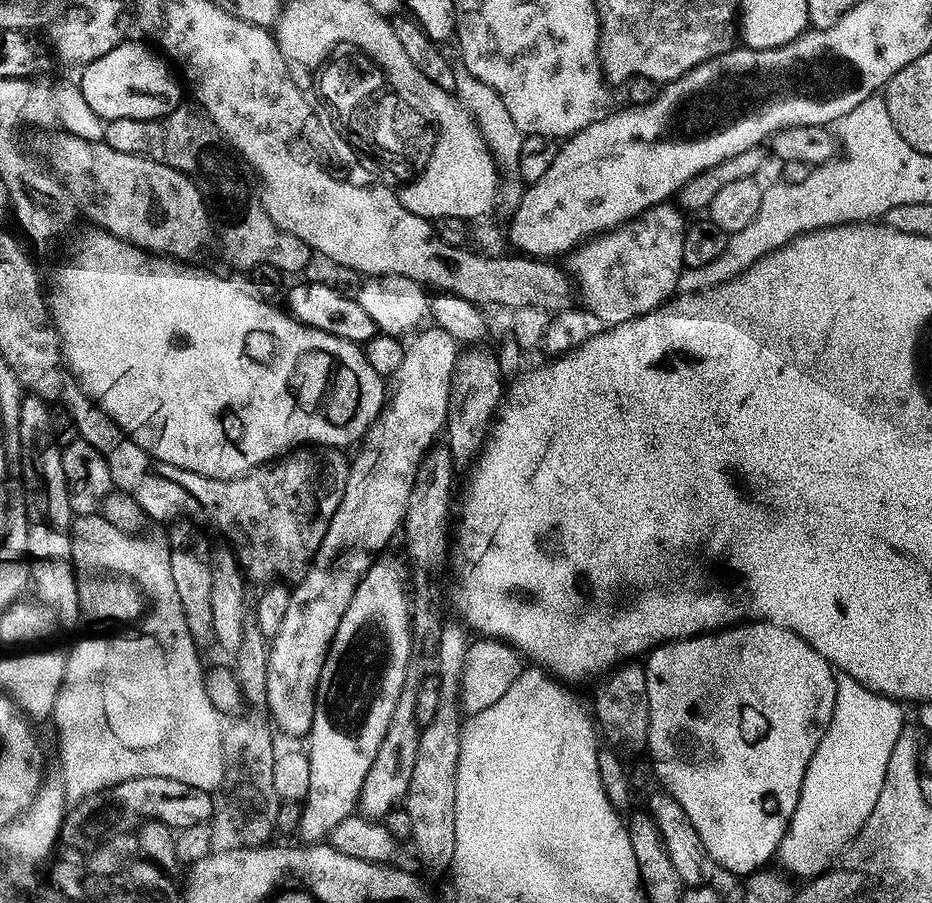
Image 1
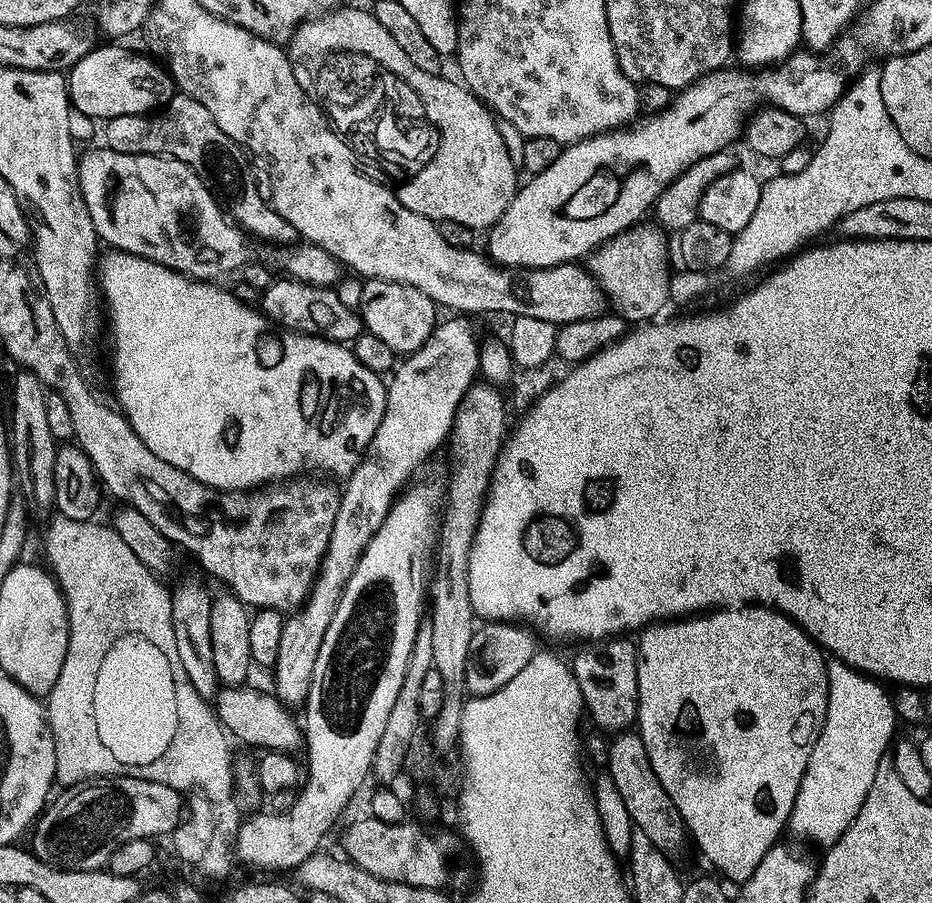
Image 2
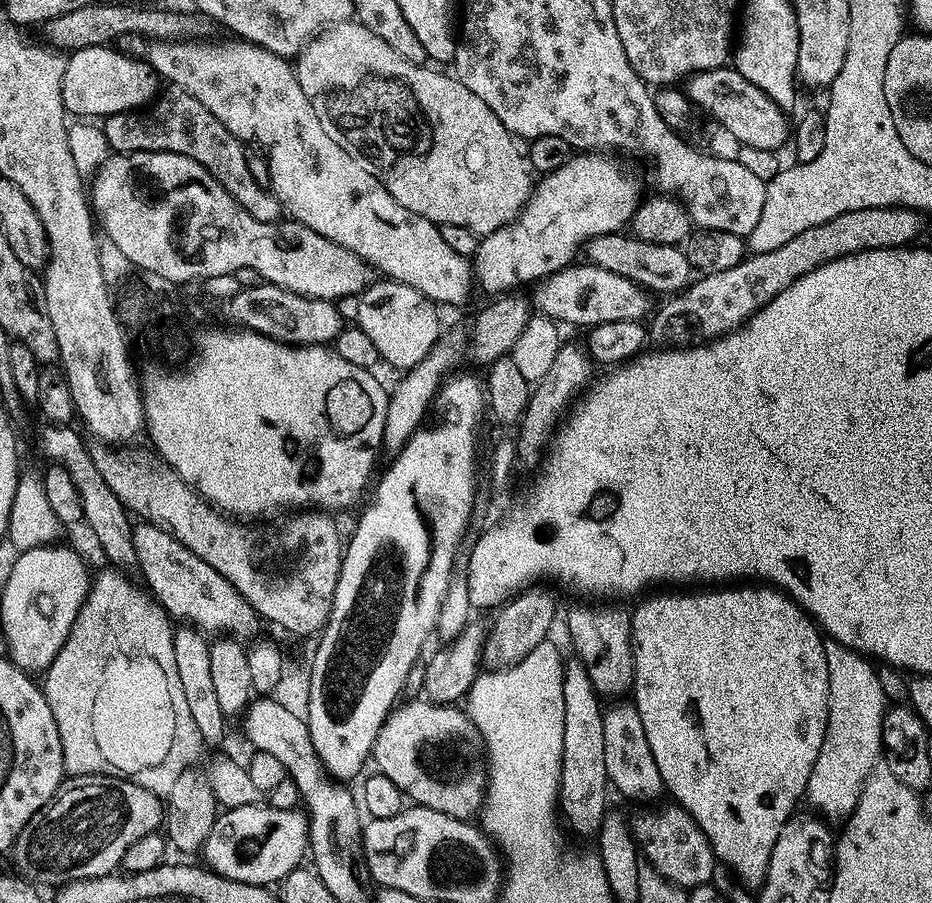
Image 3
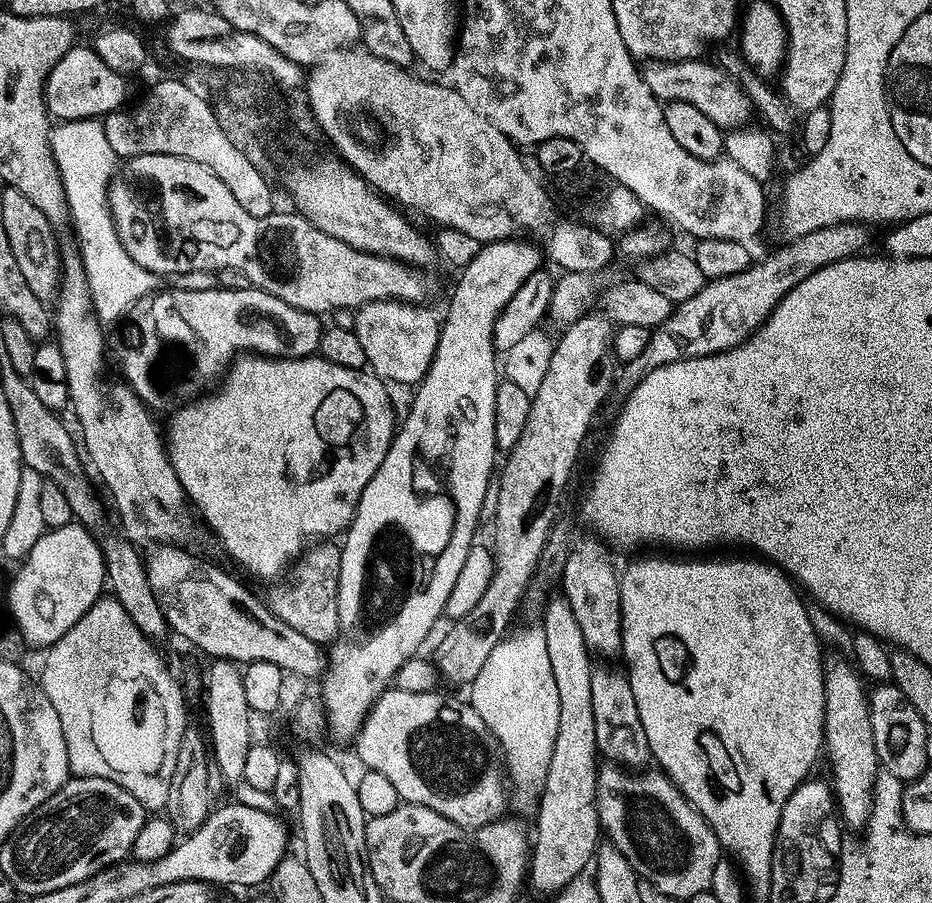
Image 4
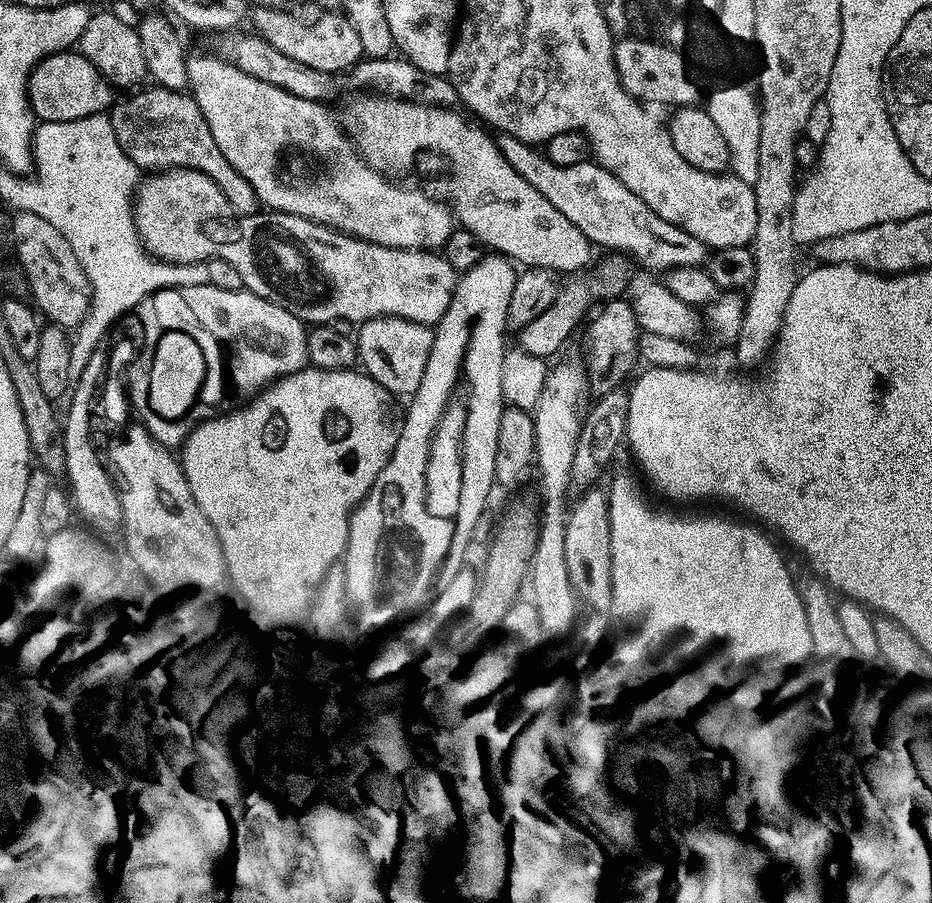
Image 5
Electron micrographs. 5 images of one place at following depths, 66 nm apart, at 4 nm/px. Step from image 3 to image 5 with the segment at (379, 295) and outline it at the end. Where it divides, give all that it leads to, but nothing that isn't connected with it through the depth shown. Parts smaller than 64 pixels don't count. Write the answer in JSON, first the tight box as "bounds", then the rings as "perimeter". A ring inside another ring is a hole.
{"bounds":[357,316,433,396],"perimeter":[[[383,316],[364,321],[357,332],[359,363],[376,384],[396,396],[411,396],[420,388],[426,362],[429,361],[430,346],[433,345],[433,329],[429,325],[410,322],[397,316]]]}

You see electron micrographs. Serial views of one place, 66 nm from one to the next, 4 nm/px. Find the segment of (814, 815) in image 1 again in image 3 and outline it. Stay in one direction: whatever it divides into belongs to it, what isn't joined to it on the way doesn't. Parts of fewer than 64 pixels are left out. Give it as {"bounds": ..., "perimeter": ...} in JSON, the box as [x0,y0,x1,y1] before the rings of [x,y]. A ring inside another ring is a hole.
{"bounds":[806,638,886,821],"perimeter":[[[831,638],[825,639],[824,649],[828,667],[828,725],[822,742],[822,750],[818,750],[818,762],[814,762],[814,770],[808,779],[806,800],[809,800],[814,807],[820,808],[816,810],[821,817],[829,821],[840,819],[843,821],[856,809],[860,792],[864,788],[864,780],[881,759],[884,747],[882,726],[886,711],[886,697],[882,690],[882,682],[878,682],[876,677],[877,669],[869,657],[855,652],[852,648],[842,646],[842,642]]]}

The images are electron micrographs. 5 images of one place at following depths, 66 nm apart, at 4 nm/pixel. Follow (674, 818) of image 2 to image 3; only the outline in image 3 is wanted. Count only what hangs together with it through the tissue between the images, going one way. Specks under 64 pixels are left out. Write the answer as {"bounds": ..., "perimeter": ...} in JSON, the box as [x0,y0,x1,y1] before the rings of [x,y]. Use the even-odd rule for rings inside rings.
{"bounds":[603,702,665,800],"perimeter":[[[616,702],[612,709],[604,712],[603,725],[603,753],[605,754],[606,774],[608,775],[608,783],[613,789],[617,788],[622,795],[628,800],[656,800],[659,796],[665,795],[664,783],[662,782],[662,774],[658,774],[658,762],[654,762],[654,753],[650,750],[650,742],[646,742],[646,729],[642,727],[642,718],[638,714],[635,703],[628,702],[628,704],[620,704],[624,702]]]}

